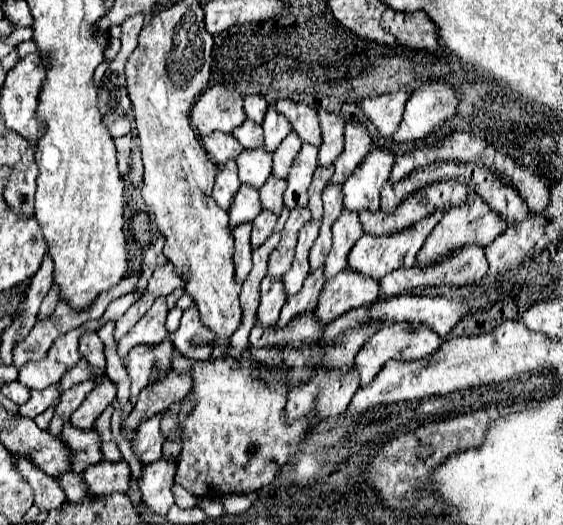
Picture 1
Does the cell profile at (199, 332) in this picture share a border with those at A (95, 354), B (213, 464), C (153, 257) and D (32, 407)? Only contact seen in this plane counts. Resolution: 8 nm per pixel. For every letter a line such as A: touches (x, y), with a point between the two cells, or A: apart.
A: apart
B: touches (191, 358)
C: apart
D: apart

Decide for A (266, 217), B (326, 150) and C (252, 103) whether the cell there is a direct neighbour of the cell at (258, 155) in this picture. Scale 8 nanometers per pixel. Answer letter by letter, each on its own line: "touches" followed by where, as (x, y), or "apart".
A: apart
B: apart
C: apart

